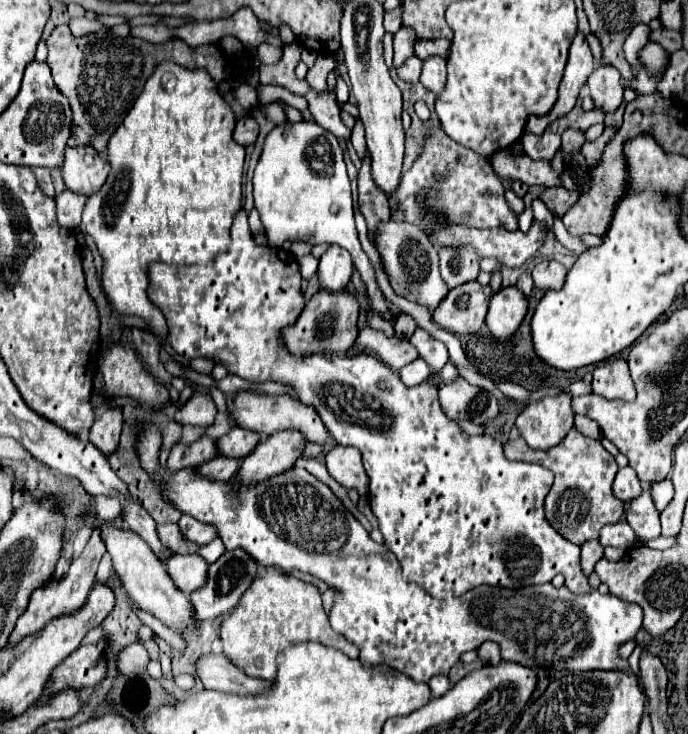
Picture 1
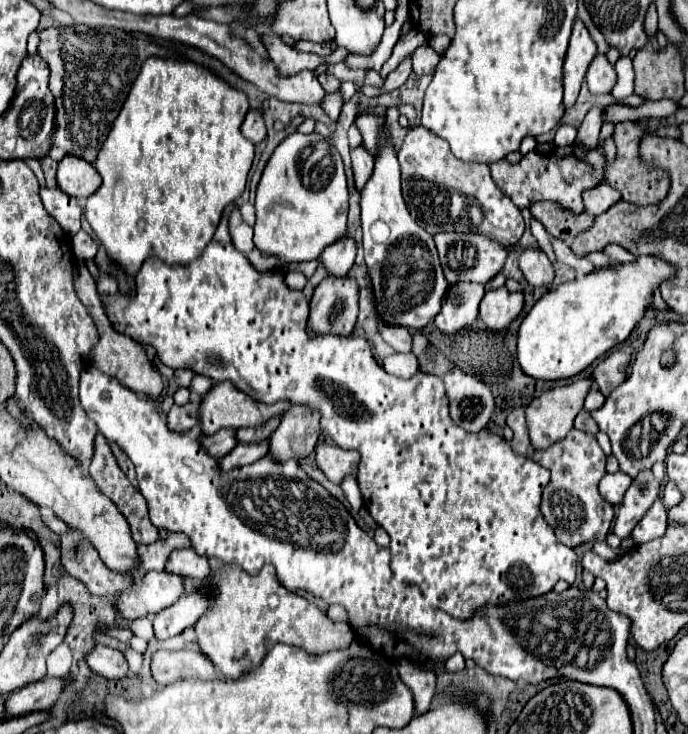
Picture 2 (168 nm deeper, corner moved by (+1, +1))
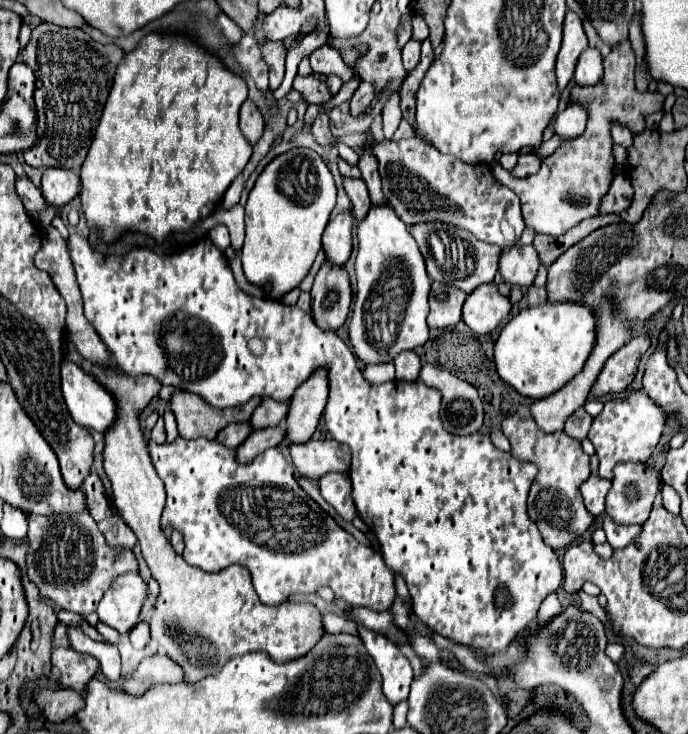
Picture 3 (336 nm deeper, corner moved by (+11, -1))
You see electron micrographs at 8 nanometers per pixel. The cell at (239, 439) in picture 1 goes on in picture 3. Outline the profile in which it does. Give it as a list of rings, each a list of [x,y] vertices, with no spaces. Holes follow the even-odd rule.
[[[264,398],[262,404],[256,408],[256,412],[250,418],[252,430],[278,426],[286,418],[286,412],[288,412],[288,404],[286,402],[276,402],[272,398]]]

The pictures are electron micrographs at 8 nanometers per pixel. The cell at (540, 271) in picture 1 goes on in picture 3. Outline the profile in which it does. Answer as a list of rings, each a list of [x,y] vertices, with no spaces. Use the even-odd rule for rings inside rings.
[[[532,244],[512,246],[510,250],[504,250],[500,256],[500,272],[504,280],[518,288],[528,288],[530,284],[534,284],[538,266],[540,266],[540,258]]]

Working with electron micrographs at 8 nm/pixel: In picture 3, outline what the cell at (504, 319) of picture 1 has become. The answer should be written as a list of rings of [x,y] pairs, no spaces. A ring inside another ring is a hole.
[[[482,284],[466,298],[462,320],[476,334],[488,334],[502,322],[504,316],[508,316],[510,308],[510,298],[498,294],[494,284]]]

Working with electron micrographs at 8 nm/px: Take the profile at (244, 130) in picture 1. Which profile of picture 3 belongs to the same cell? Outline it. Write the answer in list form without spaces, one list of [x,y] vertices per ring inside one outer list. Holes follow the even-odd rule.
[[[246,100],[240,108],[240,130],[250,144],[256,144],[264,132],[264,118],[252,100]]]

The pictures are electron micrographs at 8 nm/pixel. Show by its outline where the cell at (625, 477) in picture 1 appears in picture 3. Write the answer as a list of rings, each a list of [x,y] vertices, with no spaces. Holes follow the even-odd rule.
[[[592,474],[580,488],[582,492],[582,498],[584,498],[584,504],[586,508],[594,514],[594,516],[600,516],[604,514],[604,498],[608,494],[608,488],[610,488],[610,480],[604,480],[596,474]]]

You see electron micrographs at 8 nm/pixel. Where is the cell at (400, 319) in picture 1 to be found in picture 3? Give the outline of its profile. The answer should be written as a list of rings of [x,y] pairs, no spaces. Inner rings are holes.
[[[424,362],[424,368],[420,370],[420,380],[428,386],[440,388],[442,392],[440,418],[448,432],[464,436],[474,434],[482,428],[484,408],[478,390],[472,384],[460,380],[458,376],[430,362]]]

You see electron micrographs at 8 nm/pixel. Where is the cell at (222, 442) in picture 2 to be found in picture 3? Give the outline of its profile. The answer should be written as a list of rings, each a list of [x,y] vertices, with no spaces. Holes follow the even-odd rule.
[[[244,422],[244,424],[228,424],[226,428],[222,428],[216,436],[216,440],[220,440],[220,444],[224,444],[226,448],[238,448],[246,438],[248,434],[252,432],[250,424]]]

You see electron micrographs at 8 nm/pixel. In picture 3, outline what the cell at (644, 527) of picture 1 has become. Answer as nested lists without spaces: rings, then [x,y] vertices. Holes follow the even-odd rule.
[[[607,514],[604,515],[602,528],[605,531],[607,542],[612,548],[628,546],[640,534],[640,526],[616,524]]]

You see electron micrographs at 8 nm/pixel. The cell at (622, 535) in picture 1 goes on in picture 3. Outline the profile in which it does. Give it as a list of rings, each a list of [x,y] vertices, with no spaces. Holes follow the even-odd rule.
[[[632,462],[618,464],[614,468],[612,488],[606,496],[606,514],[616,524],[644,524],[650,516],[652,502],[658,492],[660,492],[660,480],[650,464],[632,464]]]

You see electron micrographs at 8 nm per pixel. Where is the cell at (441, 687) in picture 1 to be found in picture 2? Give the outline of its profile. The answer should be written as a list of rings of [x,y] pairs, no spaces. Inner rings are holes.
[[[408,660],[396,662],[396,668],[398,668],[400,680],[410,688],[410,692],[414,696],[416,714],[428,712],[432,698],[436,694],[436,676],[432,672],[422,672],[418,668],[412,668],[412,664]]]

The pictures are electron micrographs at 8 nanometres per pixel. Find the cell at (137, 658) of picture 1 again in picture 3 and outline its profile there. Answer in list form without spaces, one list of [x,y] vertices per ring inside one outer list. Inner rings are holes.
[[[54,648],[52,666],[60,670],[60,684],[74,690],[82,690],[100,672],[96,658],[72,652],[72,648]]]

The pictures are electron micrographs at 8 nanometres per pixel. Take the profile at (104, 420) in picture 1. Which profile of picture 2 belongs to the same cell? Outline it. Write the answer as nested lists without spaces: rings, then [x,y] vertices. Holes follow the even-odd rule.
[[[98,434],[96,436],[96,452],[94,458],[90,462],[90,476],[92,480],[98,484],[98,488],[118,506],[118,510],[124,514],[124,518],[130,524],[130,532],[132,532],[132,540],[136,544],[152,544],[158,540],[158,528],[154,524],[150,524],[150,518],[146,514],[146,502],[142,498],[142,494],[136,492],[136,488],[130,484],[130,480],[124,476],[124,472],[118,468],[114,454],[110,452],[108,442]]]

